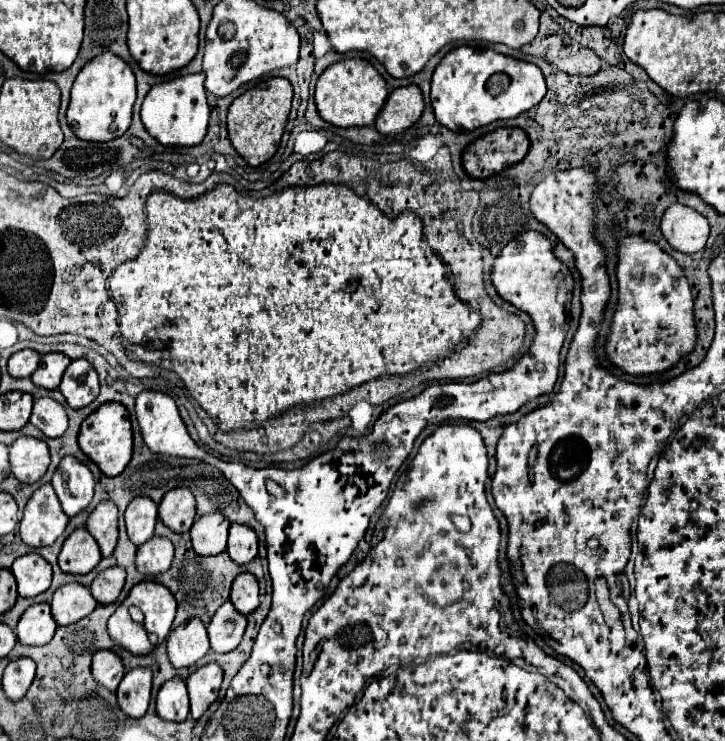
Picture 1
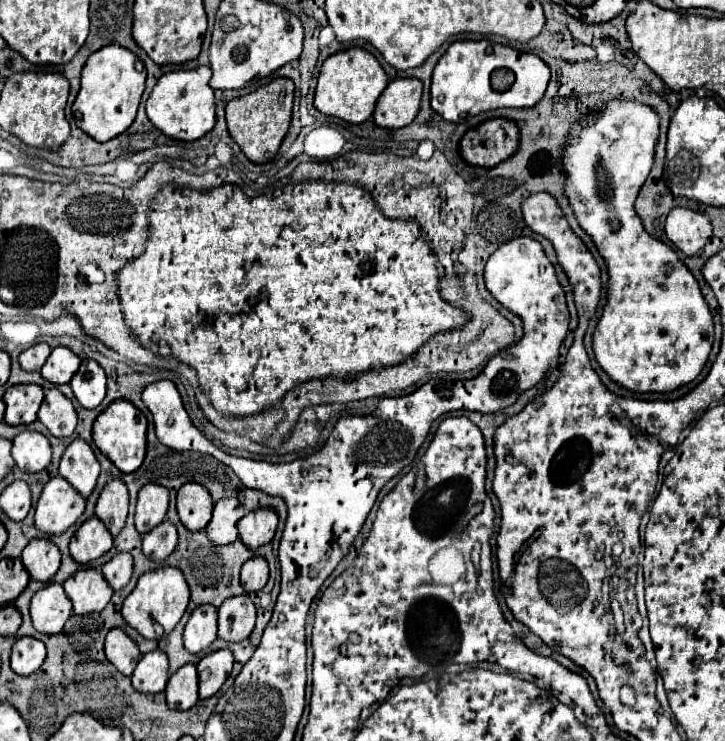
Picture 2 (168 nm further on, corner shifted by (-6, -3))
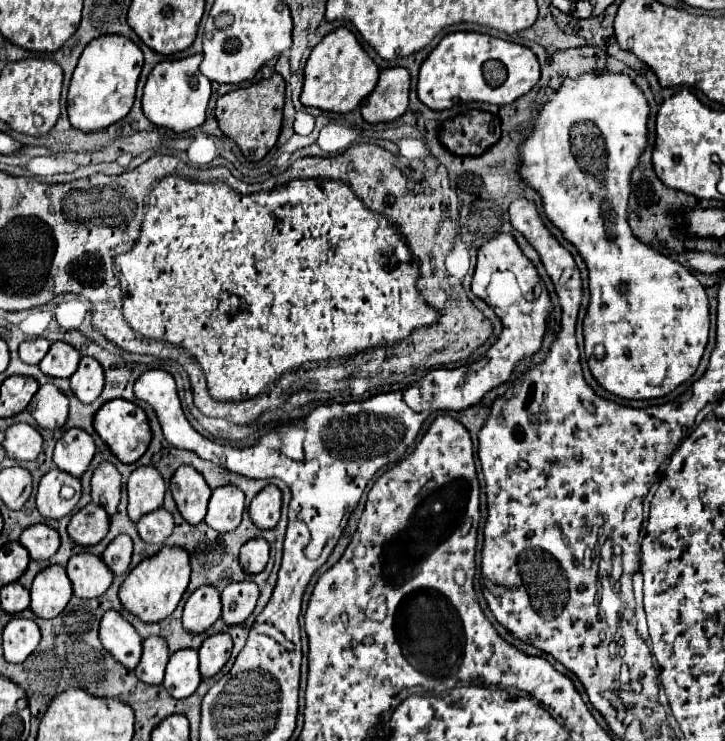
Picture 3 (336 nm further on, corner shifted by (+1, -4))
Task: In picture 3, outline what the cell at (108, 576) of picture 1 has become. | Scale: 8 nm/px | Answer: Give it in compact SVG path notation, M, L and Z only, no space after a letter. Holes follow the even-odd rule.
M119 534L105 548L103 560L113 570L113 574L123 574L129 568L131 552L133 552L133 542L131 542L129 534Z

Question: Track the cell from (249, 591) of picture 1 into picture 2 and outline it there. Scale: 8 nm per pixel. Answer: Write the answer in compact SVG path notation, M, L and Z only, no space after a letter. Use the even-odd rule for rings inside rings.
M254 557L242 565L242 575L240 575L242 587L246 593L256 593L260 591L266 581L268 581L268 563L262 557Z

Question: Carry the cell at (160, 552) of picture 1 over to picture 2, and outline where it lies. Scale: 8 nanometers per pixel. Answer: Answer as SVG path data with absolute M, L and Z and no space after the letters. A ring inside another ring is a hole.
M162 521L162 525L154 527L150 533L144 535L142 553L150 561L166 561L178 545L176 527L170 521Z

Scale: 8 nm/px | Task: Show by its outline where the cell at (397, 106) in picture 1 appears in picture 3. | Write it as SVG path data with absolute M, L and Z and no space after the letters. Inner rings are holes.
M385 68L379 74L375 90L359 104L361 116L371 122L397 120L409 104L409 70L407 68Z

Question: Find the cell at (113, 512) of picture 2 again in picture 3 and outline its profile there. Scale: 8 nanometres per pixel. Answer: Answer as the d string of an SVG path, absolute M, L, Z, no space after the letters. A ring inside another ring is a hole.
M101 462L91 478L91 492L93 502L103 506L107 514L115 514L121 494L121 474L111 462Z

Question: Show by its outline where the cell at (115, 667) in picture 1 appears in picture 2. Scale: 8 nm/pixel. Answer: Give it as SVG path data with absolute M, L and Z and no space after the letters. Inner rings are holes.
M114 629L106 635L106 645L104 645L106 659L124 675L130 677L132 671L136 669L140 661L140 651L134 645L134 641L120 629Z

